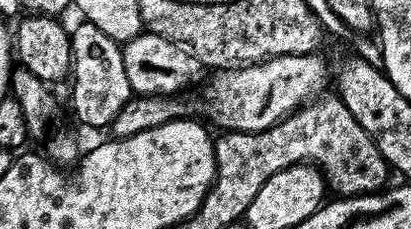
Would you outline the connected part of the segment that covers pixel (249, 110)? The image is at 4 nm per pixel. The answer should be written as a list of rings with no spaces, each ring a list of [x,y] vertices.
[[[315,53],[301,55],[285,55],[271,57],[253,65],[241,65],[233,69],[220,69],[210,74],[211,82],[207,85],[207,98],[200,103],[199,109],[208,117],[212,126],[220,125],[220,130],[236,133],[260,133],[273,127],[278,121],[284,121],[291,113],[295,113],[302,105],[320,96],[329,85],[329,65]]]

